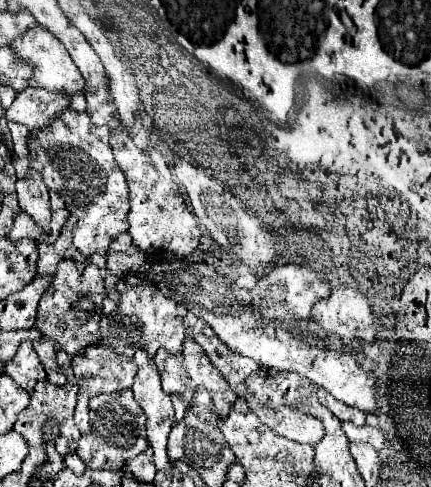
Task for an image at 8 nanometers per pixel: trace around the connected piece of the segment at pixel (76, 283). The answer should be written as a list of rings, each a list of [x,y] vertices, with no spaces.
[[[61,260],[57,274],[51,280],[51,286],[43,292],[43,300],[37,308],[35,328],[41,330],[41,338],[55,340],[55,350],[67,354],[79,354],[89,344],[101,340],[99,320],[101,320],[101,302],[105,298],[105,282],[101,270],[95,264],[87,264],[83,272],[75,268],[73,260]]]

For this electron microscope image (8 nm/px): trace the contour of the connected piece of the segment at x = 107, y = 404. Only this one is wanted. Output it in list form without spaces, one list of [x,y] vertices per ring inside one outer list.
[[[121,390],[113,394],[99,394],[89,400],[91,410],[91,434],[81,436],[77,454],[89,466],[97,470],[121,470],[129,458],[139,456],[147,450],[145,434],[145,414],[135,402],[131,390]]]

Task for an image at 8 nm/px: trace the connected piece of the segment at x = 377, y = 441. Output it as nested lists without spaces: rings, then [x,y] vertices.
[[[345,422],[345,432],[347,432],[347,436],[349,436],[351,442],[373,444],[377,452],[381,452],[385,448],[385,436],[383,436],[379,428],[371,427],[371,424],[367,424],[365,428],[357,428],[351,422]]]

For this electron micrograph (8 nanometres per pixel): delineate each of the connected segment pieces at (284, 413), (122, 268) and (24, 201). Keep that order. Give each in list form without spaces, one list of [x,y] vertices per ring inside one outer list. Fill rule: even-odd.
[[[259,408],[257,416],[261,418],[261,422],[267,428],[271,428],[273,432],[281,434],[283,438],[299,442],[299,444],[313,444],[315,446],[325,436],[323,426],[317,418],[307,416],[307,414],[293,410],[293,408],[277,408],[277,410]]]
[[[127,232],[119,234],[113,240],[113,246],[109,246],[107,270],[111,274],[115,274],[117,278],[137,272],[141,268],[141,264],[145,264],[145,262],[147,262],[147,256],[139,248],[133,246],[131,236]]]
[[[29,170],[29,174],[23,180],[17,180],[17,198],[19,198],[19,206],[43,230],[49,230],[49,220],[51,220],[49,190],[35,170]]]

